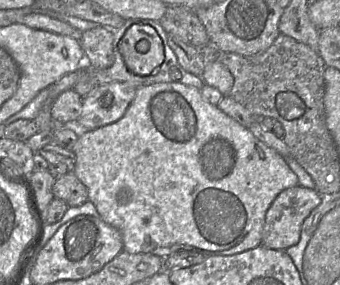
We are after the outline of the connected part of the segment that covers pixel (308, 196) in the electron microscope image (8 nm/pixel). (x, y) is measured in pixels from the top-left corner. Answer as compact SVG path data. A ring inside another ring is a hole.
M297 185L280 192L265 215L262 246L276 250L286 250L300 240L301 226L311 211L321 202L322 195L315 189Z

